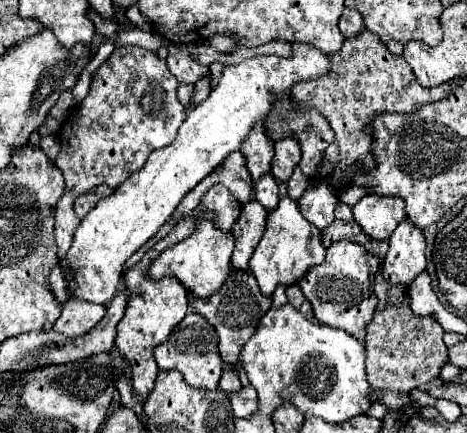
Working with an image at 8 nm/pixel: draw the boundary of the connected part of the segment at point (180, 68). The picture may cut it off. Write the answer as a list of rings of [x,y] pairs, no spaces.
[[[170,44],[168,46],[168,58],[166,58],[168,70],[180,80],[180,82],[190,82],[194,84],[200,76],[208,74],[208,66],[200,66],[198,62],[194,62],[194,58],[190,56],[188,48],[182,44]]]

